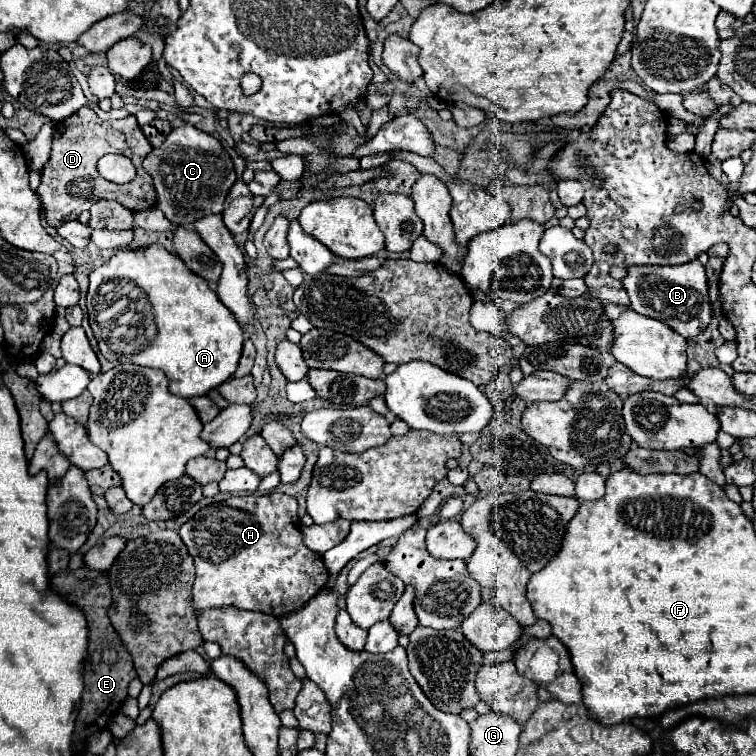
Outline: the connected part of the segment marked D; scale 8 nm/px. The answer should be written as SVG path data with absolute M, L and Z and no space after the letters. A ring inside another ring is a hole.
M81 107L77 113L73 113L65 121L59 121L53 131L51 157L43 167L41 185L37 189L37 195L47 209L47 215L45 215L47 223L57 229L65 221L77 219L81 211L87 211L93 205L93 201L99 201L99 199L113 199L131 211L153 207L155 189L151 185L151 177L141 169L141 161L151 149L153 149L151 143L145 139L133 115L127 115L117 121L101 121L91 107ZM107 153L119 153L133 161L137 169L137 175L133 177L133 181L125 185L117 185L99 175L97 161Z

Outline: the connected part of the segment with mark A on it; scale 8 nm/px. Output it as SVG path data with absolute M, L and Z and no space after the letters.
M161 245L139 251L117 251L105 265L89 275L89 281L89 325L99 351L107 361L161 369L169 377L169 391L187 399L207 395L237 371L245 341L241 325L233 313L221 305L217 293L209 289L207 281L189 271L177 255L171 255Z

